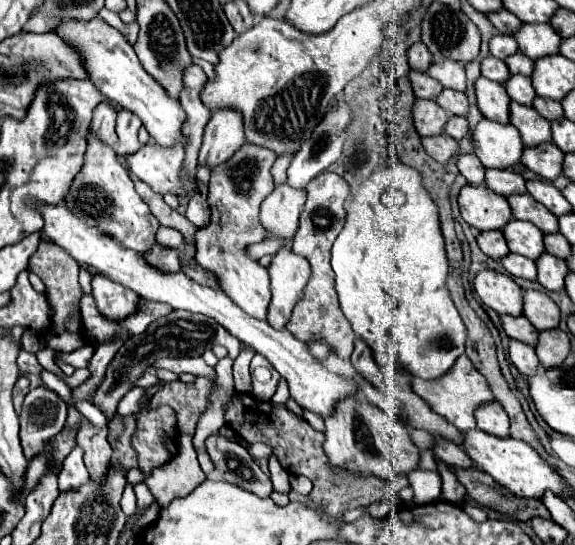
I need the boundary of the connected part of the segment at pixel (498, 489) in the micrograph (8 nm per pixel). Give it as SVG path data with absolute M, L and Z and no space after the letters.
M455 467L449 469L455 473L455 477L467 489L467 495L473 501L489 509L495 509L501 515L507 515L515 521L529 521L533 517L543 517L543 519L551 517L539 499L523 499L513 495L479 469L463 469L463 471Z

